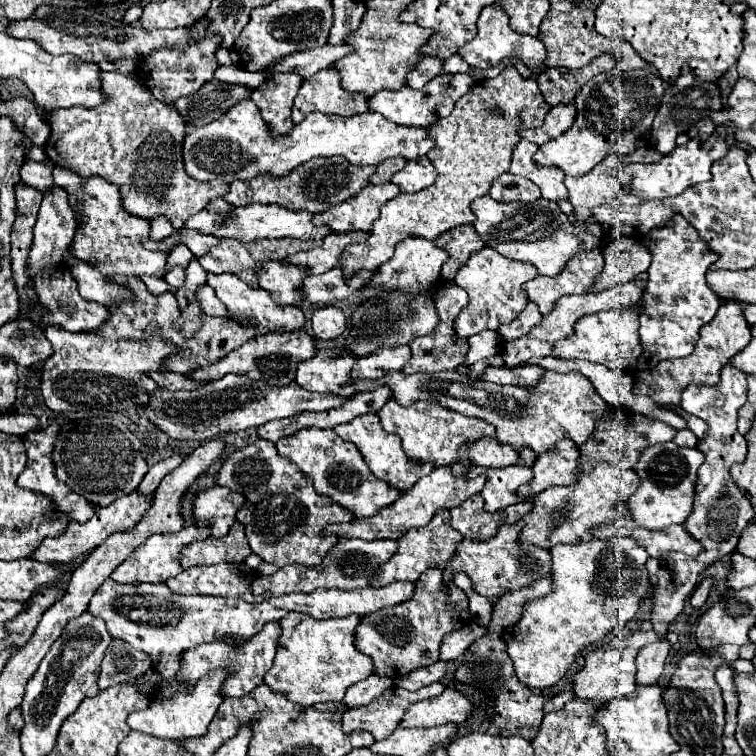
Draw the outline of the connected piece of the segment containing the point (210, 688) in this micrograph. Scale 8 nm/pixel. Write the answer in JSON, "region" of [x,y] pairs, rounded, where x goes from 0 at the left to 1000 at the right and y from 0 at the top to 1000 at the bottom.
{"region":[[[290,885],[290,890],[276,890],[274,896],[269,896],[266,901],[261,901],[261,906],[255,911],[250,911],[247,917],[234,917],[231,922],[218,925],[218,927],[202,927],[197,933],[197,938],[173,943],[168,948],[168,959],[176,967],[187,967],[192,972],[210,975],[210,978],[266,975],[274,967],[276,954],[282,951],[287,935],[295,927],[295,922],[290,919],[290,909],[292,909],[295,896],[300,896],[300,890],[295,890],[295,885]]]}

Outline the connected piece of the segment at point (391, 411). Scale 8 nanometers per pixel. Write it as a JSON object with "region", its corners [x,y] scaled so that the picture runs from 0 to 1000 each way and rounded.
{"region":[[[517,528],[504,544],[504,562],[512,573],[522,573],[528,575],[536,599],[544,607],[552,610],[570,610],[573,615],[604,615],[604,618],[620,618],[623,610],[612,607],[604,602],[604,594],[610,586],[615,583],[628,583],[639,575],[655,575],[655,567],[649,562],[644,562],[636,554],[628,552],[618,552],[610,549],[599,541],[586,538],[583,533],[570,533],[570,530],[549,530],[538,538],[522,533],[522,528]]]}

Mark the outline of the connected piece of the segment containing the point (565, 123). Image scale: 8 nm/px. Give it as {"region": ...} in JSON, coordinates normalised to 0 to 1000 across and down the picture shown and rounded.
{"region":[[[737,139],[737,142],[729,142],[729,147],[724,149],[724,157],[721,157],[721,163],[716,168],[689,173],[687,179],[692,184],[697,184],[697,187],[718,192],[724,187],[737,184],[750,171],[755,171],[755,165],[761,160],[761,152],[763,152],[761,139]]]}

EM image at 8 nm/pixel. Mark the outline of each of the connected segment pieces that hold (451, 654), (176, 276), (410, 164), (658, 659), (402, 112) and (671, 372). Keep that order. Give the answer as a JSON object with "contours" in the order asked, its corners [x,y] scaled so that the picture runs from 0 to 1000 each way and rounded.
{"contours":[[[[615,827],[607,835],[589,840],[581,872],[589,872],[589,874],[604,872],[610,864],[615,864],[620,858],[620,853],[626,848],[631,848],[639,840],[642,840],[642,829],[636,829],[636,827]]],[[[231,351],[231,353],[218,364],[218,372],[221,372],[226,380],[237,382],[237,380],[245,374],[245,356],[242,356],[239,351]]],[[[560,208],[560,210],[549,210],[549,213],[538,213],[536,224],[530,224],[528,229],[522,229],[522,234],[517,234],[517,239],[536,255],[546,255],[546,253],[557,253],[560,247],[567,247],[575,242],[578,226],[573,221],[573,216]]],[[[856,853],[843,869],[843,911],[866,906],[872,893],[877,890],[877,880],[882,872],[888,853]]],[[[602,97],[602,99],[581,99],[575,102],[570,110],[565,110],[560,118],[544,118],[544,115],[533,115],[525,120],[517,118],[507,118],[501,123],[496,123],[488,131],[488,144],[504,149],[509,157],[525,163],[525,165],[538,165],[538,168],[567,168],[570,163],[589,157],[602,136],[623,118],[623,112],[628,110],[628,99],[626,97]]],[[[964,398],[962,403],[954,403],[948,417],[927,433],[927,446],[919,456],[919,464],[903,475],[882,475],[866,483],[864,488],[845,491],[840,496],[837,507],[837,520],[858,520],[858,525],[869,536],[880,536],[888,541],[896,541],[901,536],[901,520],[909,515],[914,507],[927,507],[927,509],[948,509],[951,507],[951,491],[954,483],[959,483],[972,467],[978,467],[993,446],[993,435],[983,419],[983,411],[978,403]]]]}

